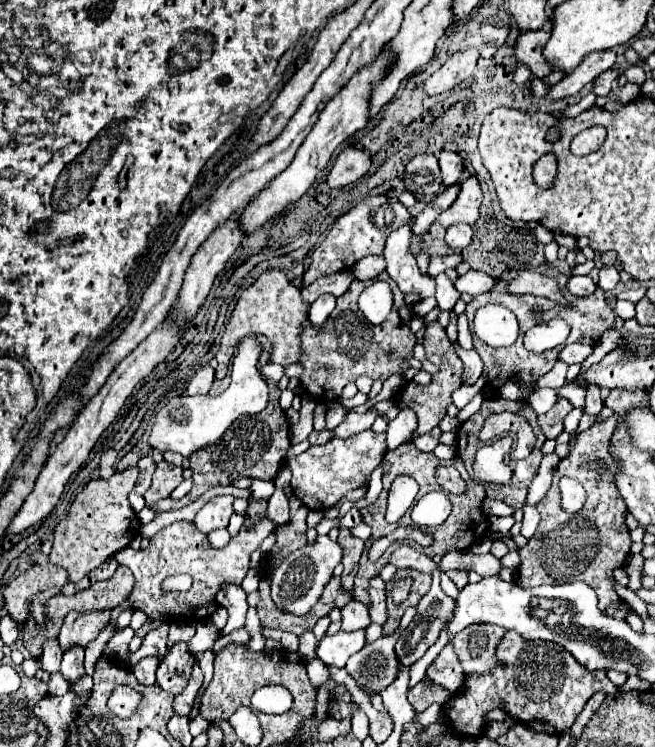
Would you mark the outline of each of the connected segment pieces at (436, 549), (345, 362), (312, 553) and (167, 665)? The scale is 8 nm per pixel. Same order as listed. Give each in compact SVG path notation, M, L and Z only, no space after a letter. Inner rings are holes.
M466 475L466 491L460 493L460 495L454 495L454 493L448 493L448 499L452 501L452 513L450 517L438 525L436 529L424 529L426 535L430 535L434 541L430 547L422 547L424 553L428 553L430 557L434 555L444 555L448 551L462 551L462 549L468 549L476 539L480 539L486 529L488 529L488 521L486 521L486 515L480 511L480 503L484 499L484 487L476 481L472 481L468 475Z
M352 281L352 287L338 297L338 305L328 317L328 323L320 331L316 331L310 323L310 319L304 321L302 333L300 333L300 343L302 343L302 353L298 363L302 365L302 375L300 375L300 385L306 393L312 395L312 399L326 403L328 399L334 401L340 397L342 389L348 383L354 383L360 375L368 375L378 381L386 381L392 373L404 373L408 365L404 359L412 355L412 347L416 345L416 335L408 327L408 319L412 319L412 311L408 309L404 301L404 293L394 285L394 307L388 319L380 325L372 325L364 313L358 309L358 297L364 291L366 285L372 281Z
M322 535L316 539L316 545L306 545L298 551L294 551L292 555L288 555L288 559L284 563L278 565L278 569L274 571L274 577L272 577L272 599L274 603L284 609L284 611L290 611L294 615L304 615L308 613L314 603L320 599L322 595L322 589L324 585L328 583L328 579L332 577L332 571L334 567L340 563L342 559L342 547L332 541L328 535ZM308 559L312 565L308 565Z
M176 643L168 649L156 671L156 683L170 693L180 693L188 685L196 657L190 653L188 643Z

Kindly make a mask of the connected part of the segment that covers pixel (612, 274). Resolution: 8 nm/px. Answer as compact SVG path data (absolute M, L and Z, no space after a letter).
M602 267L600 269L600 281L598 281L600 289L612 291L618 283L620 283L620 275L618 275L618 271L614 267Z

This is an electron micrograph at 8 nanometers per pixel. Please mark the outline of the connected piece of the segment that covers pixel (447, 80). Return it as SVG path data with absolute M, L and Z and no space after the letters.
M476 49L456 51L436 73L432 73L432 77L428 77L428 81L424 83L424 93L440 95L440 93L460 85L476 69L478 57L480 57L480 53Z

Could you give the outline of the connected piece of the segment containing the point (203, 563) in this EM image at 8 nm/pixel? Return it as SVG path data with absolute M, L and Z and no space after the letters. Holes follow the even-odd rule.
M252 499L248 501L248 509L244 524L236 537L224 549L212 549L204 545L204 533L200 533L194 523L176 521L170 529L164 529L164 535L154 535L150 539L148 549L134 551L132 547L124 547L114 557L118 563L126 565L134 573L134 589L130 593L132 609L142 609L150 619L162 617L170 613L170 621L200 621L208 619L216 611L214 595L222 583L242 583L246 571L250 569L250 555L258 549L258 545L267 537L276 524L266 517L268 499ZM176 573L192 575L194 583L190 591L162 591L162 581Z

